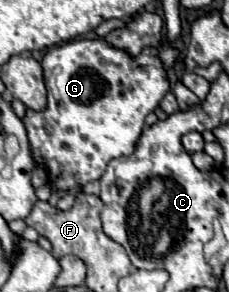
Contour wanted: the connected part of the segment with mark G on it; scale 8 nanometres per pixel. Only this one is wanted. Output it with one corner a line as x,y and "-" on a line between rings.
79,38
51,48
41,64
47,86
47,108
43,112
27,110
27,118
23,122
29,134
33,160
43,162
49,168
53,192
67,191
77,184
99,180
109,160
131,156
141,136
145,116
153,112
163,94
169,92
167,72
159,58
159,48
155,46
145,48
135,58
129,52
107,44
103,38

